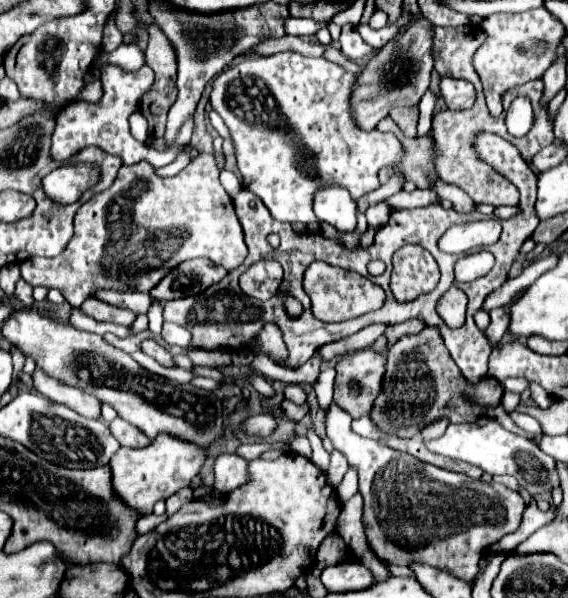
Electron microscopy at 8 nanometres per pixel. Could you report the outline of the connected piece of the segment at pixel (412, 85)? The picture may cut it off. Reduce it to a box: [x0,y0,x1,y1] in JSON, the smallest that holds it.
[351,18,433,130]

